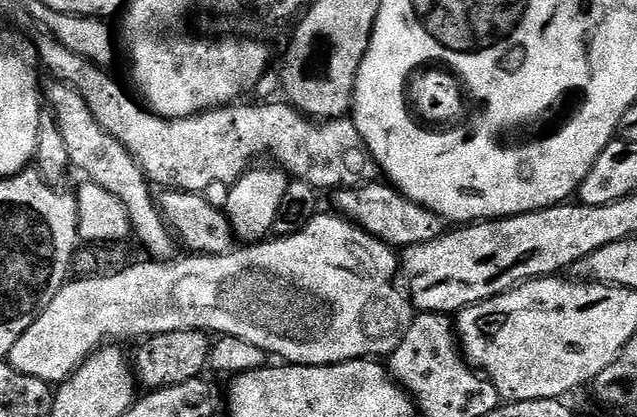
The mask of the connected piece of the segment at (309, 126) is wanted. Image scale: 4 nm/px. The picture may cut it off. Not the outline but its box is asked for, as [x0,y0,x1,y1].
[33,33,377,193]

